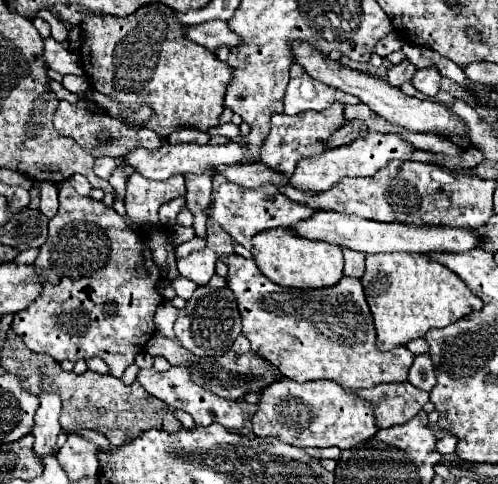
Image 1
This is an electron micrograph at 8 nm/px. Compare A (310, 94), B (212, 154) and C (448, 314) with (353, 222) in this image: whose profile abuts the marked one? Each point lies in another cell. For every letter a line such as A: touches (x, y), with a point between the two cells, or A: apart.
A: apart
B: apart
C: touches (397, 252)

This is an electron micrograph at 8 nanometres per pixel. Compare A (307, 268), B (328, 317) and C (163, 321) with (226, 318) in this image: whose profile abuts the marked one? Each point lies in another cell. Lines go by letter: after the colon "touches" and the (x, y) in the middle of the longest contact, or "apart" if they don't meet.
A: apart
B: touches (237, 308)
C: touches (174, 324)

